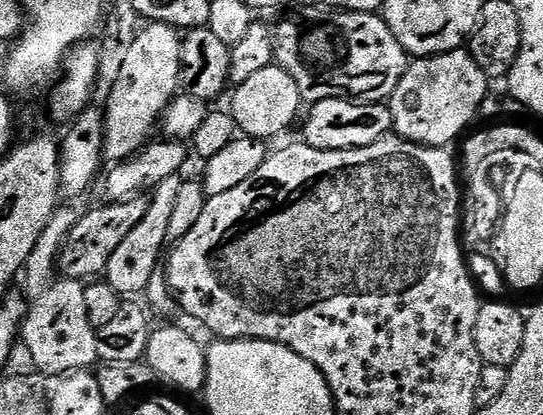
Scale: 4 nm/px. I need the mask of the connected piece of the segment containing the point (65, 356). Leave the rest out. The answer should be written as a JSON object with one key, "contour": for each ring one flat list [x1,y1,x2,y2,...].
{"contour":[[88,193,66,199,56,205,55,212,46,222,42,232,30,252,23,267,25,292,28,296,28,312,20,328,20,339,25,344,29,356,40,375,75,371,92,367,98,361,97,330,89,322,85,303,85,286,82,281,58,275,58,256,65,238,77,226,81,218,90,212,91,202]]}

